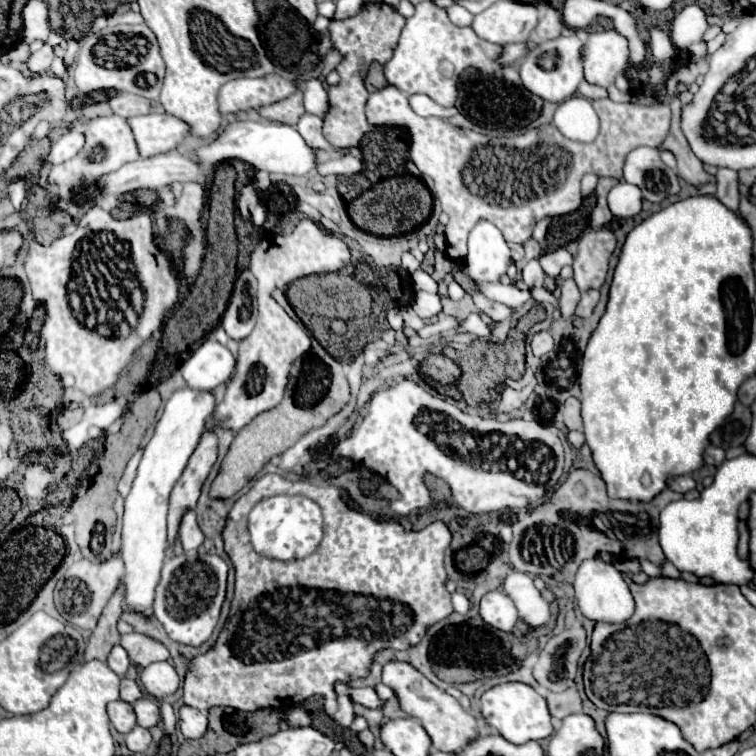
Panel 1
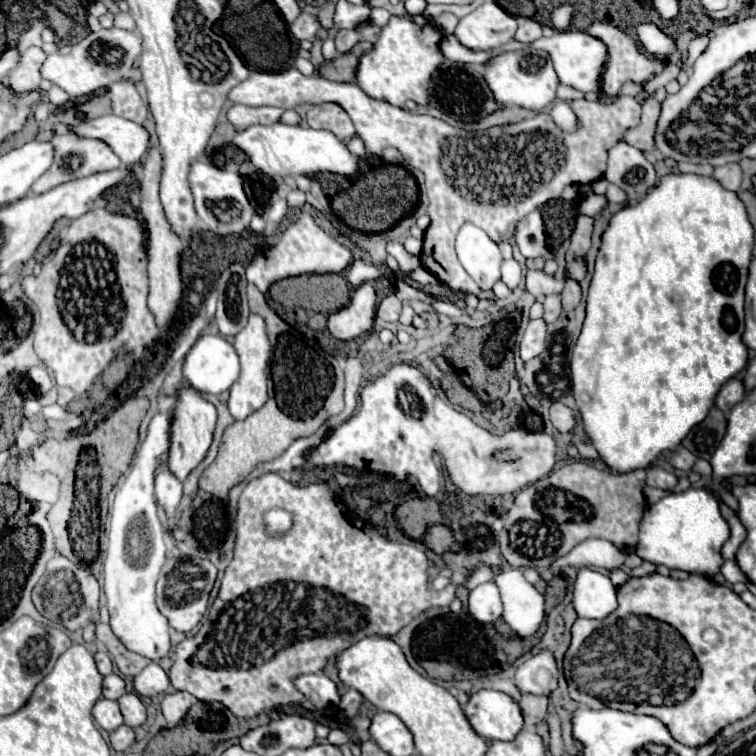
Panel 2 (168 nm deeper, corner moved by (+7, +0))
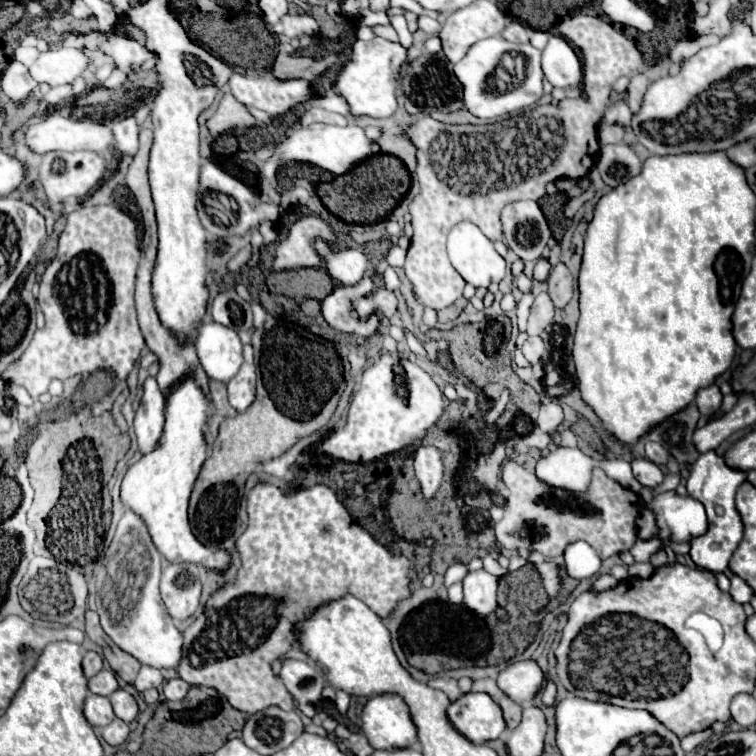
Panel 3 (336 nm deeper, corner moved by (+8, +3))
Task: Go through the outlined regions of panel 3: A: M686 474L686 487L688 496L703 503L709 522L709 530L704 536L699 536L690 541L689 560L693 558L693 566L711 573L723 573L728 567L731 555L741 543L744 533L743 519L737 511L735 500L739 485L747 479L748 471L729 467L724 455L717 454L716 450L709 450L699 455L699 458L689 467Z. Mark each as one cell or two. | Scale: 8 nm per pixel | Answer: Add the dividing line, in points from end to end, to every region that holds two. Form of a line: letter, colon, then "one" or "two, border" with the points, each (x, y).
A: one

